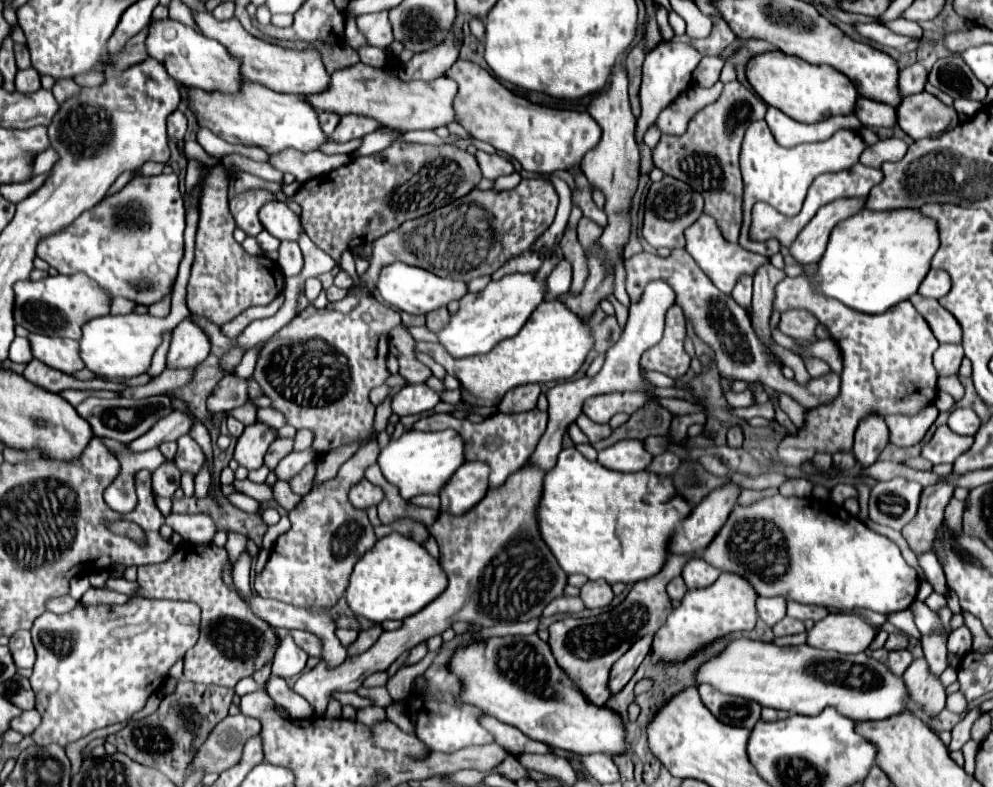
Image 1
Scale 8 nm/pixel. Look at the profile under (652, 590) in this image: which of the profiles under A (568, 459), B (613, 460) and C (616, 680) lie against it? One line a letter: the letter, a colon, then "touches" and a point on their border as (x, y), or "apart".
A: touches (654, 574)
B: apart
C: touches (621, 656)

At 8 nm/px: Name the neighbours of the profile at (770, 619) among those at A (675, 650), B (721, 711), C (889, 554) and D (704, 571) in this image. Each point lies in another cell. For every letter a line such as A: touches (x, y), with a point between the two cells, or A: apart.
A: touches (756, 608)
B: apart
C: touches (773, 596)
D: apart

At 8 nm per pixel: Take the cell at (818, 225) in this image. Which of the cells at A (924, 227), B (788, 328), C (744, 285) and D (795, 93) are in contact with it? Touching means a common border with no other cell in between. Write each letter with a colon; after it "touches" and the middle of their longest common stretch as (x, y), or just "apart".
A: touches (833, 229)
B: apart
C: apart
D: apart

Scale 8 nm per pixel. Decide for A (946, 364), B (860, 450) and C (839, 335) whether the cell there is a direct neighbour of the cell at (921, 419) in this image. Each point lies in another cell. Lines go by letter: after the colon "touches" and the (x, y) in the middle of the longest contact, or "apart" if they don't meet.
A: apart
B: touches (887, 430)
C: touches (909, 415)

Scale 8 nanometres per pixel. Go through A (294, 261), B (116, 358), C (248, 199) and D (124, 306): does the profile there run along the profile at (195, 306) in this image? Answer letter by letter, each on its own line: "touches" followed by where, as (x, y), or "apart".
A: touches (281, 268)
B: touches (191, 263)
C: touches (231, 213)
D: apart

